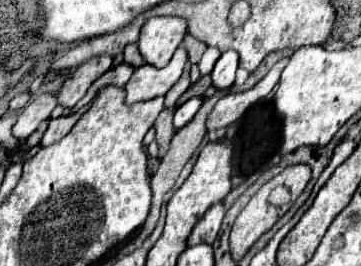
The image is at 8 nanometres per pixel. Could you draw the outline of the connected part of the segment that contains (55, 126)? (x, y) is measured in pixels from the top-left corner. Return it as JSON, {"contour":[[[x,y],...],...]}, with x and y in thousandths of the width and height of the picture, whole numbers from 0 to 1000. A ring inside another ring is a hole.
{"contour":[[[274,342],[255,383],[230,398],[202,432],[163,436],[163,444],[141,451],[141,459],[136,459],[136,481],[125,489],[125,504],[119,504],[119,526],[114,526],[114,534],[119,534],[119,549],[130,549],[130,541],[147,541],[147,534],[169,526],[180,504],[191,504],[191,489],[197,489],[197,481],[208,474],[208,459],[213,459],[213,451],[219,451],[219,444],[252,406],[271,357]]]}

